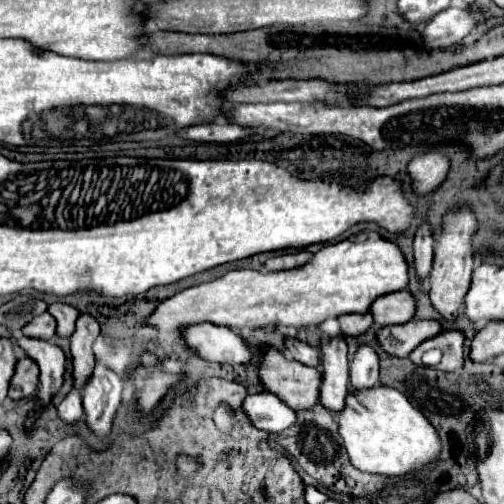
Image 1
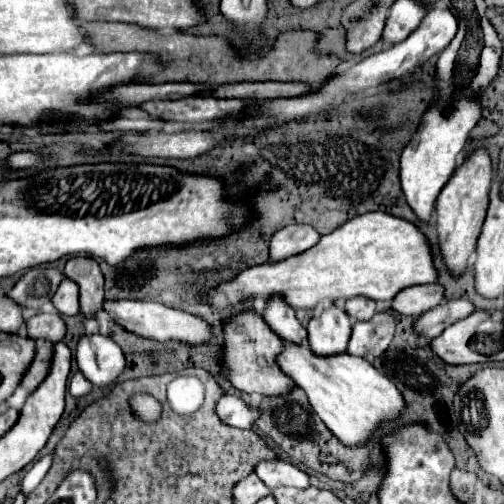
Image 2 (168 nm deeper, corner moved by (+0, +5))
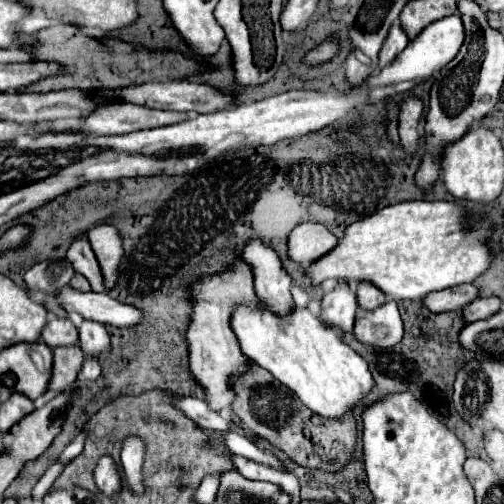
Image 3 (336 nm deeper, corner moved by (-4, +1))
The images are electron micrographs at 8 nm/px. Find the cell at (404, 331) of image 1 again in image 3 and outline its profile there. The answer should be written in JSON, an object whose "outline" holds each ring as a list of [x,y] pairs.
{"outline":[[[482,297],[482,299],[466,305],[466,309],[462,309],[462,313],[468,323],[474,323],[474,321],[480,321],[484,317],[494,315],[496,311],[500,311],[500,307],[502,307],[500,297]]]}

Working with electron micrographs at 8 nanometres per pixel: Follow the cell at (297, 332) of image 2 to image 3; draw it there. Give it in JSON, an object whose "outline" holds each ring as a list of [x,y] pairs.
{"outline":[[[248,239],[242,249],[244,261],[254,273],[254,289],[258,297],[278,315],[286,315],[294,301],[290,295],[292,277],[286,273],[278,253],[262,239]]]}

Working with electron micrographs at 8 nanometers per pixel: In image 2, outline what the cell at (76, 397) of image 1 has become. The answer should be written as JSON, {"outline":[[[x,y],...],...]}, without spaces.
{"outline":[[[74,373],[68,391],[70,391],[72,397],[84,397],[84,395],[88,395],[92,391],[92,385],[80,373]]]}

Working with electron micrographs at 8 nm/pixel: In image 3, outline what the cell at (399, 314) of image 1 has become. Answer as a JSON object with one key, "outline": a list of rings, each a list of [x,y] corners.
{"outline":[[[456,285],[438,293],[430,293],[424,299],[424,305],[428,309],[434,309],[434,313],[442,311],[460,311],[464,305],[470,305],[478,299],[478,287],[476,285]]]}

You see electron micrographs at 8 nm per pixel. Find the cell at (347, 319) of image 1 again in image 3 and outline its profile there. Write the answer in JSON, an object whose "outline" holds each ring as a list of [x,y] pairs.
{"outline":[[[360,281],[356,287],[356,295],[358,295],[360,307],[364,307],[364,309],[376,309],[378,305],[388,301],[388,297],[370,281]]]}

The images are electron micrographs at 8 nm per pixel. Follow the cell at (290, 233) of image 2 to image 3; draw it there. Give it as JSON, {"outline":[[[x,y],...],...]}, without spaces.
{"outline":[[[300,223],[288,239],[288,255],[290,259],[310,265],[330,253],[338,245],[338,237],[334,237],[320,223]]]}

